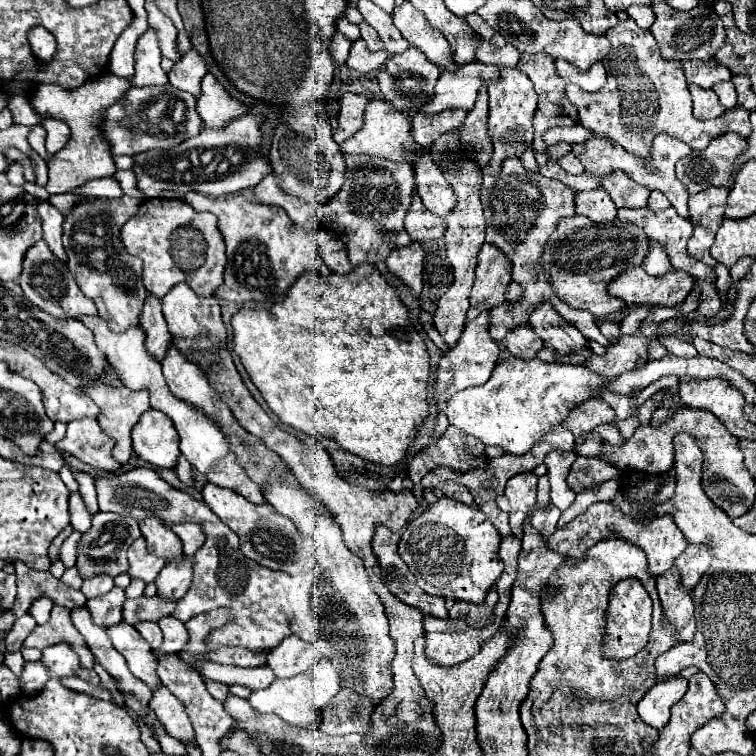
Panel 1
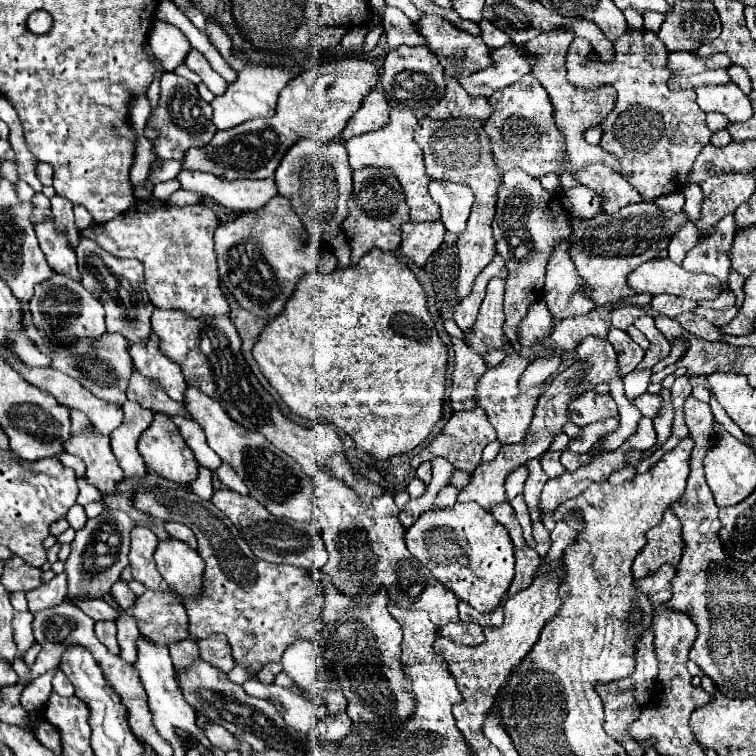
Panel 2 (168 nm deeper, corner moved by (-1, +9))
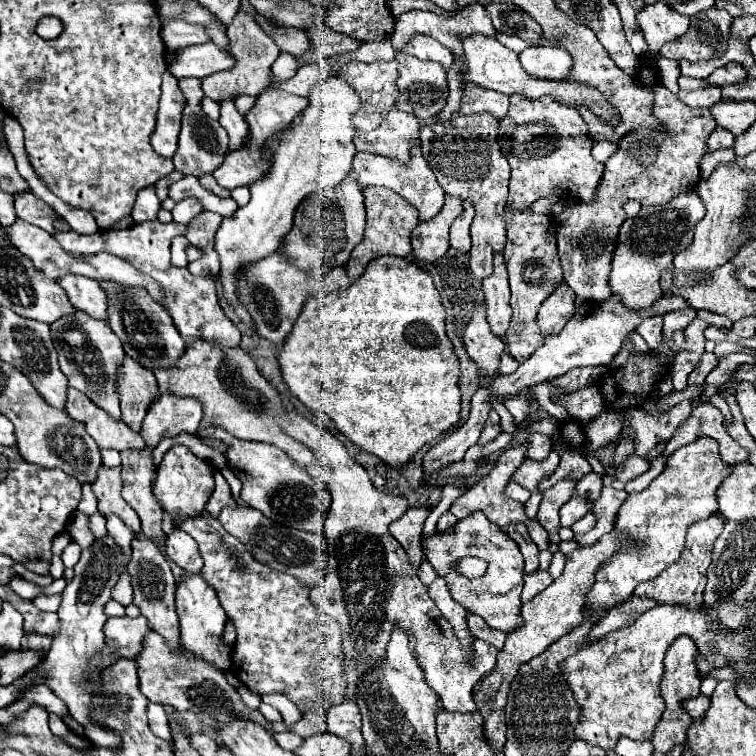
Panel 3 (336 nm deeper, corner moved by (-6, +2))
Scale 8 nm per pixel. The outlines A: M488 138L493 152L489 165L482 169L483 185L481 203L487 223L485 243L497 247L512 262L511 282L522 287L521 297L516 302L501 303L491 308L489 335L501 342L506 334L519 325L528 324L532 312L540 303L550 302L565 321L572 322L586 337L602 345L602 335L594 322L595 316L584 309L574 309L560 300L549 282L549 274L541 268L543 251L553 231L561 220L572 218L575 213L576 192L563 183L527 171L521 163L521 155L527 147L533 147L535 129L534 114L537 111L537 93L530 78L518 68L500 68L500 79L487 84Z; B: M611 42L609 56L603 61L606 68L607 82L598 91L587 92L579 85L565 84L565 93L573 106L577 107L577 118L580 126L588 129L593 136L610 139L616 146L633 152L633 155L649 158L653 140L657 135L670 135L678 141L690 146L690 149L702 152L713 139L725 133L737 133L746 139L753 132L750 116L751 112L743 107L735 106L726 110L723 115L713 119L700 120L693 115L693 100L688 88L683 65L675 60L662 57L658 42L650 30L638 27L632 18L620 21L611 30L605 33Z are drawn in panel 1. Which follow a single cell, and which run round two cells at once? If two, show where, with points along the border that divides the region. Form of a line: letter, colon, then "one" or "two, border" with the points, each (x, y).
A: two, border (519, 158), (508, 157), (501, 164), (497, 174), (483, 176)
B: one

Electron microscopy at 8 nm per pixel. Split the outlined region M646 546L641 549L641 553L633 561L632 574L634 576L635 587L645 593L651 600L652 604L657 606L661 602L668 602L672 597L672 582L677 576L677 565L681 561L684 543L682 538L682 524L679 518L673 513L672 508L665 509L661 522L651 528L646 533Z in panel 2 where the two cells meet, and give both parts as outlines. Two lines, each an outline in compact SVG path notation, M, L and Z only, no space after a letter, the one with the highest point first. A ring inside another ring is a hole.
M672 508L665 509L661 522L647 531L646 539L646 546L633 561L634 579L650 576L666 563L676 567L681 561L684 548L682 524Z
M666 563L666 565L660 567L660 570L650 576L636 579L635 587L645 593L652 604L657 606L661 602L671 600L673 594L672 582L676 576L677 567Z

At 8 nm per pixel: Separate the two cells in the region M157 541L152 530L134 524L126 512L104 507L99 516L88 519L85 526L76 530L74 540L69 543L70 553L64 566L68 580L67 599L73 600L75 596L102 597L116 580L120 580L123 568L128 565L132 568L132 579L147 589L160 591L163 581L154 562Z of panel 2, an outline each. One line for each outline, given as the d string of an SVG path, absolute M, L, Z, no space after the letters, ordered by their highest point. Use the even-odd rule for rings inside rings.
M104 507L103 512L87 520L85 526L76 530L74 540L69 543L70 553L64 571L68 580L67 599L75 596L100 598L116 580L120 580L123 568L130 565L130 532L136 524L126 512Z
M134 526L130 532L128 558L132 579L144 584L147 589L160 591L163 581L154 562L154 547L157 547L157 541L157 536L148 527Z

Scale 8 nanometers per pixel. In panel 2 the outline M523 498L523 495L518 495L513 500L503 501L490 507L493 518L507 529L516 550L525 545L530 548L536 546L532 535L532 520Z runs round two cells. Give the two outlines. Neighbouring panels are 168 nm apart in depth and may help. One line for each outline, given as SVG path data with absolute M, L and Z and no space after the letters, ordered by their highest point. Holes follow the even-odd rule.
M518 495L513 498L513 500L510 500L510 503L516 514L517 521L522 528L523 538L525 540L526 546L534 548L536 544L534 535L532 535L532 520L529 516L529 510L523 498L523 495Z
M510 501L494 504L490 507L490 513L493 514L493 518L495 518L497 522L500 522L502 526L507 529L511 541L513 542L514 549L520 550L526 545L522 528L517 521L516 514Z

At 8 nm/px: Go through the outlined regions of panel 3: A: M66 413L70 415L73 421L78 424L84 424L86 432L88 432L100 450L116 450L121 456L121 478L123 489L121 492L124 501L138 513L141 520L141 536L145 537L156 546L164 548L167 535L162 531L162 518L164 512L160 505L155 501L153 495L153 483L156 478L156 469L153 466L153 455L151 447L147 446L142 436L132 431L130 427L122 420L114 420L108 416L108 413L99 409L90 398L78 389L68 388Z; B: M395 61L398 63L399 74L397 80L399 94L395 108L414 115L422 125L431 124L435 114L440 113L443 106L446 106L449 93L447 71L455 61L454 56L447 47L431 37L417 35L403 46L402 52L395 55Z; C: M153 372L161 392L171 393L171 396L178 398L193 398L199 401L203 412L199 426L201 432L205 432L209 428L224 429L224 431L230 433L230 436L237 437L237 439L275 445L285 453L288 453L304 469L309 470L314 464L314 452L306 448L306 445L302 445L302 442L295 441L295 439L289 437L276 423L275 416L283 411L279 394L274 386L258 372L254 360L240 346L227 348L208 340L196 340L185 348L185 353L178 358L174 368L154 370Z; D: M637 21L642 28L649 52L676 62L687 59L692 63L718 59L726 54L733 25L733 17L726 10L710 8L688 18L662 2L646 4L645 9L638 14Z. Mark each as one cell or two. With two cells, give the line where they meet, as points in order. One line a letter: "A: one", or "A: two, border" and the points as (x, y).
A: two, border (146, 445), (142, 449), (130, 448), (120, 452)
B: two, border (402, 52), (423, 60), (433, 60), (446, 71)
C: one
D: two, border (691, 18), (687, 30), (676, 39), (665, 42), (658, 49), (658, 54)

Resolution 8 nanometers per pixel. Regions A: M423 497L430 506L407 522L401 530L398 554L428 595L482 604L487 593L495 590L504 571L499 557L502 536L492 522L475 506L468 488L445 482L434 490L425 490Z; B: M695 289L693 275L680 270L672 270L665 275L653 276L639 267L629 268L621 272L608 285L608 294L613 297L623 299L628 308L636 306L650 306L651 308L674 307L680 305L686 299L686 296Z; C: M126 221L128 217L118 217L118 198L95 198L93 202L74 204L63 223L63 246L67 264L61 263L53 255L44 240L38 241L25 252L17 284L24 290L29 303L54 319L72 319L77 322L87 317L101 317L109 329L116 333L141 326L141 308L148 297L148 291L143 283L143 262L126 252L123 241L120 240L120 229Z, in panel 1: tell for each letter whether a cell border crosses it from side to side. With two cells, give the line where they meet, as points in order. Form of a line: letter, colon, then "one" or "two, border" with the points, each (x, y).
A: two, border (430, 504), (437, 497), (442, 496), (447, 496), (468, 505), (473, 504)
B: one
C: two, border (67, 264), (67, 268), (76, 285), (95, 305), (99, 316)

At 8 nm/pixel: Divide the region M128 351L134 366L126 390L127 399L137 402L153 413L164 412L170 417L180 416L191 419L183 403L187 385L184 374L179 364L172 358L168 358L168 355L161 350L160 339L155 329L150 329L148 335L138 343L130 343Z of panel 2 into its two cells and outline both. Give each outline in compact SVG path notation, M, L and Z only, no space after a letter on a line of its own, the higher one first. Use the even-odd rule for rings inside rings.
M150 329L138 343L130 343L128 351L133 365L141 374L148 375L152 382L160 383L172 400L183 402L187 385L184 374L179 364L161 350L155 329Z
M132 366L129 385L126 390L127 399L137 402L151 412L164 412L170 417L180 416L191 419L183 402L172 400L160 383L152 382L148 375L141 374L140 370Z

